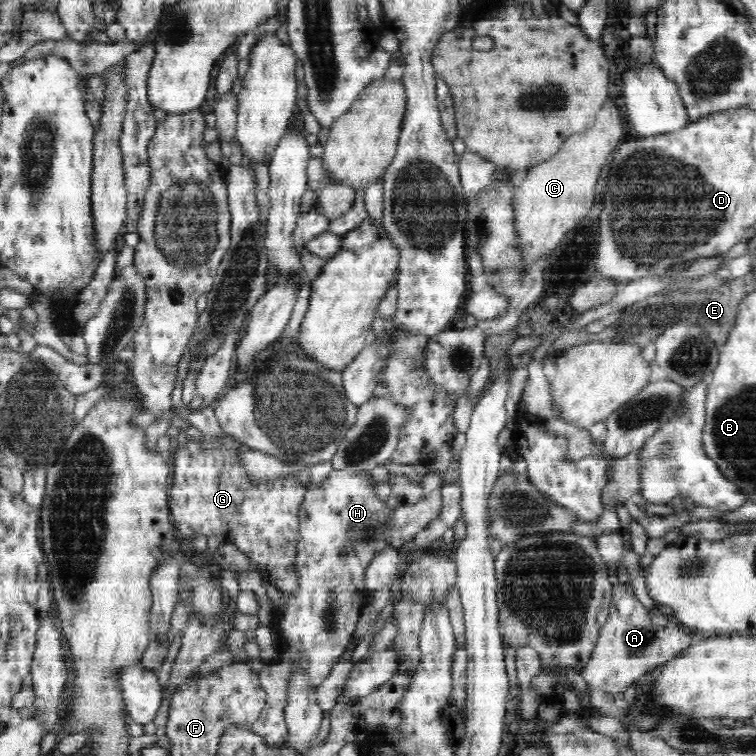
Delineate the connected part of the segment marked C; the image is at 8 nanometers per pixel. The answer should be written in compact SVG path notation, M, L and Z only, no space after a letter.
M608 97L596 113L592 126L568 136L552 158L533 166L526 178L517 184L512 198L513 228L516 230L516 248L522 250L526 266L552 252L566 232L586 218L594 206L594 186L598 176L622 138L626 136L618 105Z

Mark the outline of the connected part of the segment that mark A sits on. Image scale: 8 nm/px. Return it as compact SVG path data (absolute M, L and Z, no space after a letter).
M615 582L609 610L609 618L598 632L596 646L581 670L587 686L592 689L610 694L624 693L634 680L661 667L692 642L693 633L685 626L676 622L666 627L654 625L629 583Z

